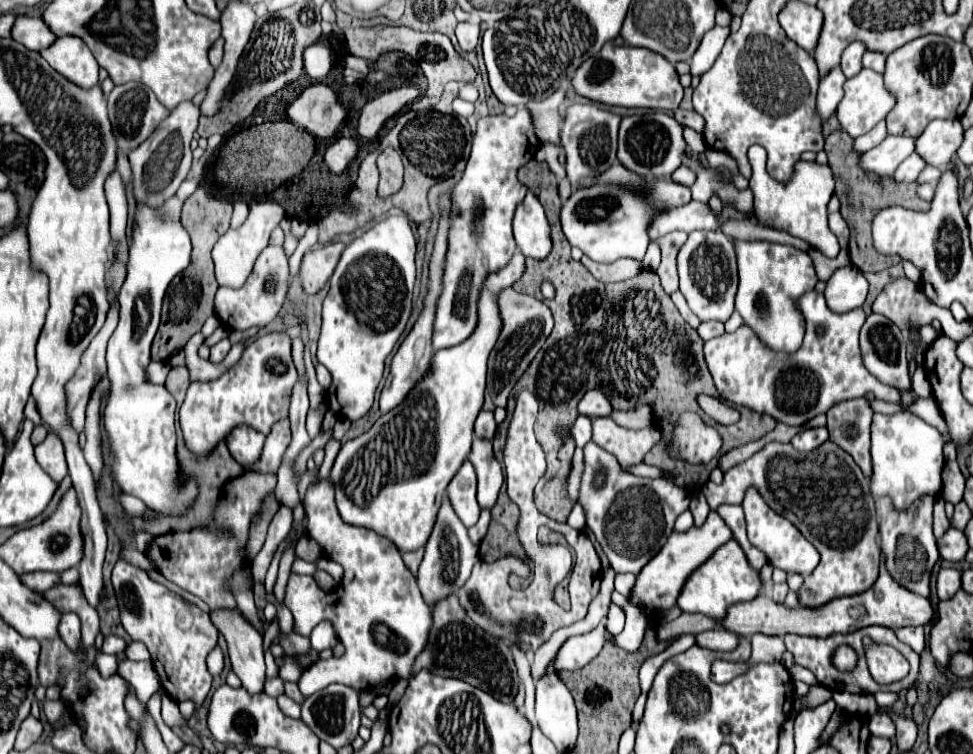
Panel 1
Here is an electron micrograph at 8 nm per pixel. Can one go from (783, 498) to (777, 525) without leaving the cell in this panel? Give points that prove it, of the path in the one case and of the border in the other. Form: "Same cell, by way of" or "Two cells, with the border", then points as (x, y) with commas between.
Two cells, with the border (742, 504), (746, 489), (751, 486), (757, 487), (761, 496), (767, 501), (767, 504), (777, 514), (784, 516), (789, 522), (792, 522), (812, 544)

